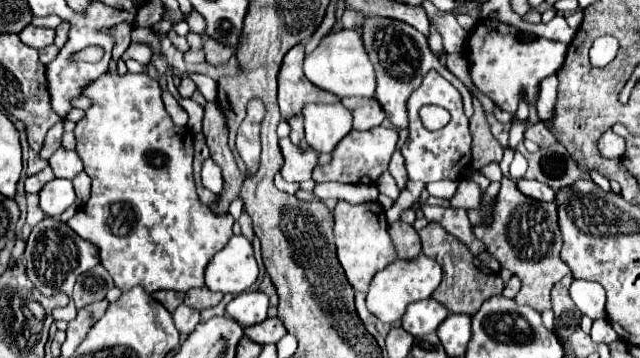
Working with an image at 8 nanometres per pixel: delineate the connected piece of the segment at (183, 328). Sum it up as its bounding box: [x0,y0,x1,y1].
[172,305,200,335]

